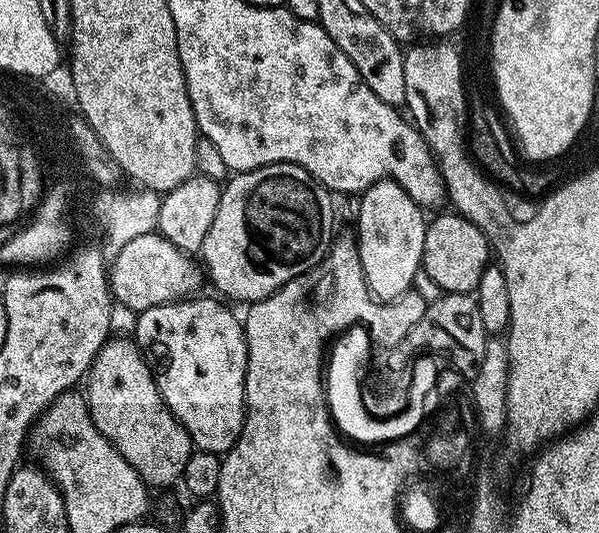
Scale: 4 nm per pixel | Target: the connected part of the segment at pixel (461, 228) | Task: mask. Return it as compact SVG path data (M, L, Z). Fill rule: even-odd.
M455 213L440 215L436 220L431 220L426 229L423 274L433 279L441 292L475 292L479 279L490 266L488 246L490 247L490 240L482 228L471 223L469 219L465 219L463 215Z

